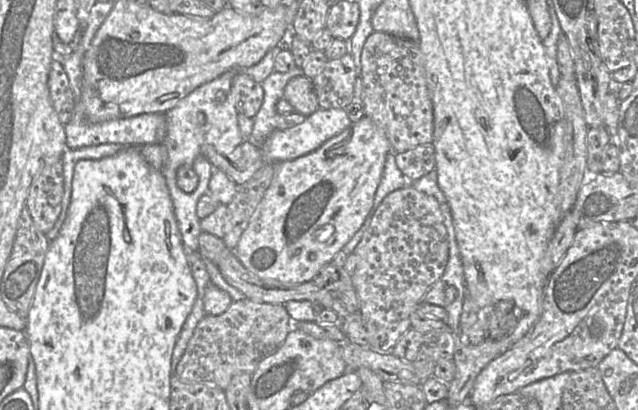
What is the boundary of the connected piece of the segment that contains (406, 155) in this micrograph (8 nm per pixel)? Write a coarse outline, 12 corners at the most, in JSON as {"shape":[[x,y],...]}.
{"shape":[[432,144],[394,153],[409,181],[435,170]]}

